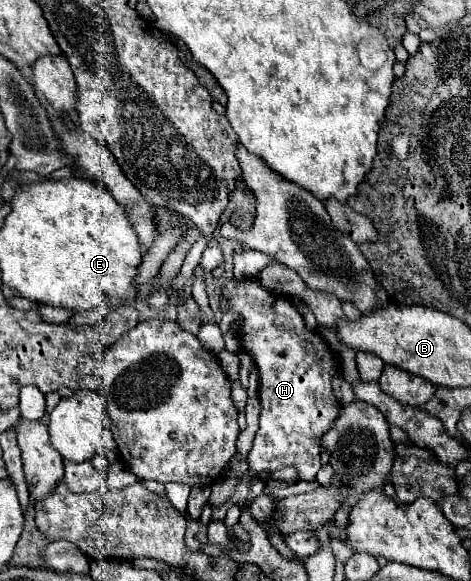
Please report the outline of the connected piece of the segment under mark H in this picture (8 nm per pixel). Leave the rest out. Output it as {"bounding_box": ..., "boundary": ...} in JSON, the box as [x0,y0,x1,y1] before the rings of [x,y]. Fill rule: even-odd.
{"bounding_box":[221,277,339,481],"boundary":[[[231,277],[231,279],[227,279],[227,281],[223,283],[223,289],[221,289],[221,291],[223,291],[221,309],[227,309],[227,307],[229,307],[229,309],[235,309],[235,311],[237,311],[237,315],[239,315],[239,319],[241,319],[237,335],[239,335],[241,343],[249,349],[249,355],[251,355],[251,359],[255,361],[255,365],[257,365],[257,369],[259,369],[259,375],[261,375],[261,377],[259,377],[261,415],[259,415],[259,429],[257,429],[257,435],[255,435],[253,447],[251,447],[251,451],[249,451],[249,455],[247,455],[249,471],[255,473],[255,475],[259,475],[259,473],[263,473],[263,471],[277,471],[277,469],[281,469],[281,467],[295,467],[295,469],[297,469],[297,475],[299,475],[301,481],[313,481],[315,475],[317,475],[317,471],[321,469],[321,447],[319,447],[319,437],[331,427],[331,423],[333,423],[335,417],[339,415],[339,401],[337,401],[337,397],[333,395],[333,389],[331,389],[331,379],[337,375],[335,355],[331,353],[331,349],[329,349],[329,345],[327,345],[327,341],[325,341],[323,337],[317,337],[313,331],[309,331],[309,329],[305,327],[305,321],[303,321],[301,313],[297,311],[297,307],[295,307],[295,305],[279,305],[281,295],[275,295],[275,293],[267,291],[267,289],[259,283],[259,279],[235,279],[235,277]],[[225,297],[231,297],[231,301],[227,303]]]}

